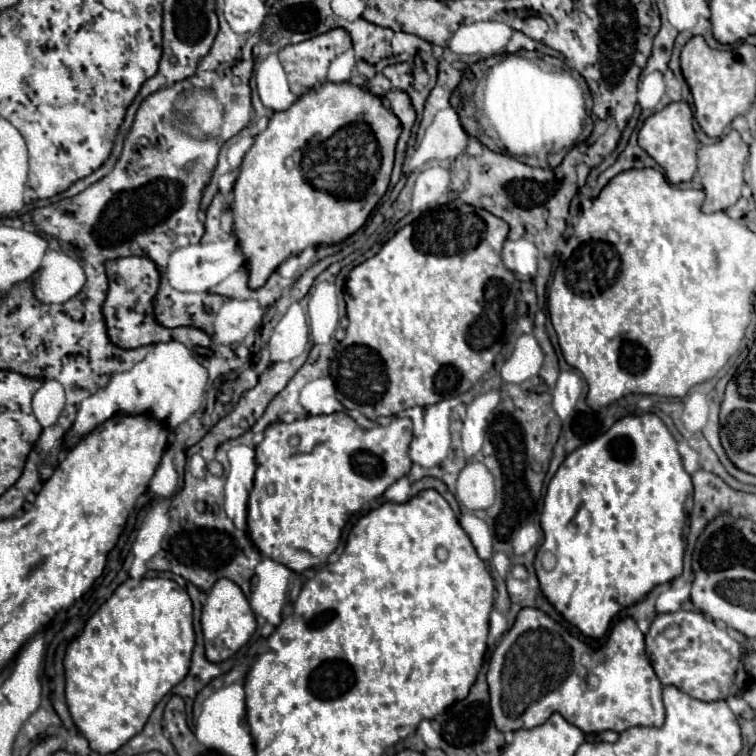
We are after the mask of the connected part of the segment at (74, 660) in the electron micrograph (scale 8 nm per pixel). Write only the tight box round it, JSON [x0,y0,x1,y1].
[64,576,192,754]

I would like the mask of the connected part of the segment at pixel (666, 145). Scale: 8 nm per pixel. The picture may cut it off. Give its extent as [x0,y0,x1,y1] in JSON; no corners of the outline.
[638,102,698,184]

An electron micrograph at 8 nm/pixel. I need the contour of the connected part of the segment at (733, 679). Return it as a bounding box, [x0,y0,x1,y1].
[646,610,752,700]

